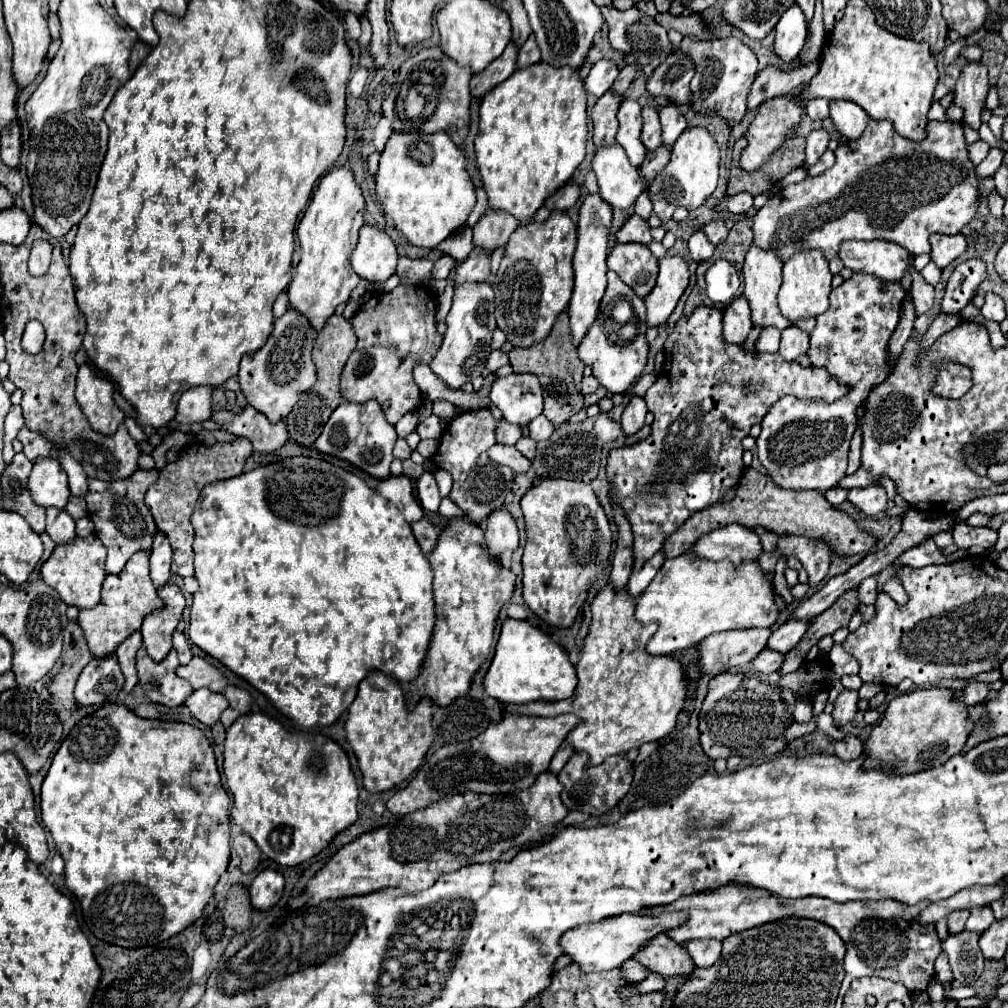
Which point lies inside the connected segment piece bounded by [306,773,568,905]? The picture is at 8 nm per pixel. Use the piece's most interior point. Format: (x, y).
(412, 852)

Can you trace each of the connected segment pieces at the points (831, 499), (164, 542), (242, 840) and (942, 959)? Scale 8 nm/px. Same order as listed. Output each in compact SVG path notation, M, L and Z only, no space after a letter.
M835 487L828 490L825 493L825 497L828 502L834 507L838 508L845 499L847 499L848 489L842 489L841 487Z
M156 531L152 551L150 551L150 575L156 587L162 587L170 579L170 559L172 559L172 547L168 543L168 537L162 531Z
M238 833L238 835L232 837L232 847L236 849L236 853L240 857L240 869L244 873L248 873L248 871L252 871L252 869L258 867L262 853L256 847L256 843L254 843L252 837L248 837L244 833Z
M944 951L938 955L936 963L934 963L934 969L936 969L936 979L940 983L950 983L954 981L954 975L952 975L952 969L948 967L948 957L944 955Z

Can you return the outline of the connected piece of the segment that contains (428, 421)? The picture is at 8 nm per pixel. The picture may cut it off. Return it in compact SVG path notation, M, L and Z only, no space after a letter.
M430 415L430 417L426 417L424 421L420 421L416 433L420 435L420 439L440 439L442 427L440 427L438 417L436 417L436 415Z

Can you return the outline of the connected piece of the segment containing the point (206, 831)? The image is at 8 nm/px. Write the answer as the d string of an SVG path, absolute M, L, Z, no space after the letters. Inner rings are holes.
M110 703L102 705L98 711L82 717L56 755L52 757L52 765L44 777L42 783L42 801L40 801L40 811L42 811L42 823L51 833L56 849L60 851L66 867L64 867L64 877L66 877L66 887L78 897L84 921L88 929L102 941L108 941L112 945L120 947L144 947L144 945L154 945L158 941L166 941L172 935L184 931L188 925L192 925L204 911L206 903L210 901L214 893L214 885L220 879L220 875L226 871L228 861L230 861L230 797L224 791L220 783L220 773L216 767L216 757L210 747L210 741L202 733L202 729L190 725L190 723L180 723L180 721L160 721L160 719L142 719L134 715L128 707ZM120 883L138 883L138 887L116 887Z

